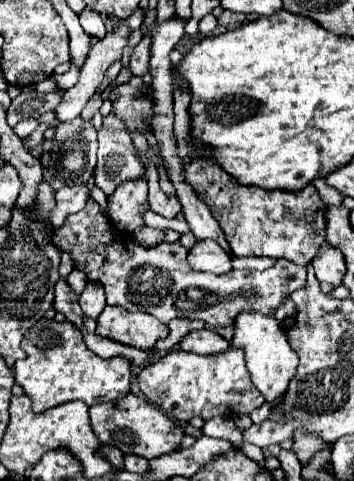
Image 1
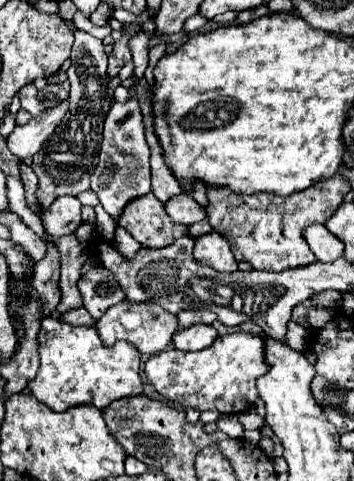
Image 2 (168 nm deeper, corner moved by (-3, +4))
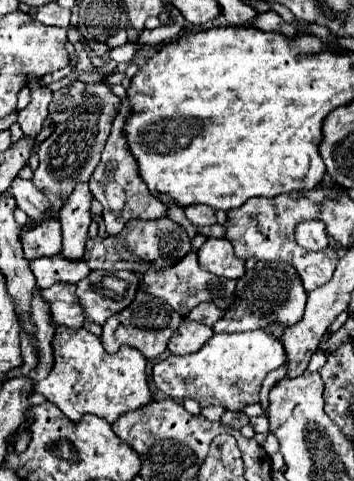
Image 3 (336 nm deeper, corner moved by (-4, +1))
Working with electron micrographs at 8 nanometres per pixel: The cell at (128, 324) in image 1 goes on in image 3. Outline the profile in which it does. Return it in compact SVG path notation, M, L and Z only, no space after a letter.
M138 292L136 300L128 308L124 308L116 316L110 316L110 320L106 320L102 324L102 330L104 330L102 344L108 354L118 352L118 348L126 344L126 346L140 350L148 360L154 360L166 352L166 344L168 344L170 336L176 332L176 328L180 326L180 322L182 322L182 316L178 312L174 312L170 308L170 304L166 304L164 300L160 300L152 294Z

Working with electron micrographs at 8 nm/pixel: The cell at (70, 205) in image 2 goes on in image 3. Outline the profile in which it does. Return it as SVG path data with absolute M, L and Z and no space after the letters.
M50 220L22 236L24 258L32 262L40 256L56 256L62 250L62 230L58 220Z

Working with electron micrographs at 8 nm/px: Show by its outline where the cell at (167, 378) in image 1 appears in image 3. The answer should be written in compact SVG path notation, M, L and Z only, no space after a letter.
M238 332L238 334L214 334L202 350L186 356L168 356L160 360L152 374L154 384L176 400L194 398L200 406L222 404L226 410L242 410L246 404L258 402L262 380L268 372L280 368L286 362L286 350L282 342L266 332Z

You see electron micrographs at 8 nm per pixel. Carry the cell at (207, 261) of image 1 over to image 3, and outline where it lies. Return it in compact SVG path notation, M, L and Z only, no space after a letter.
M208 238L198 252L198 262L202 270L208 270L216 276L232 280L244 276L244 260L234 254L234 248L226 238Z

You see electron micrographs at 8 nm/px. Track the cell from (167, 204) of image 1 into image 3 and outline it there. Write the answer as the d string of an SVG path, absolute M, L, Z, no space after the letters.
M194 204L190 208L184 208L184 214L194 226L212 226L212 224L216 224L216 210L206 206L206 204Z

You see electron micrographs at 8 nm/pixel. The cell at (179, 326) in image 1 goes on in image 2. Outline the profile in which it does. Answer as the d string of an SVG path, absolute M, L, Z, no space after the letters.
M181 311L177 319L179 319L179 331L183 331L197 323L213 323L217 317L213 317L213 313L209 311Z

